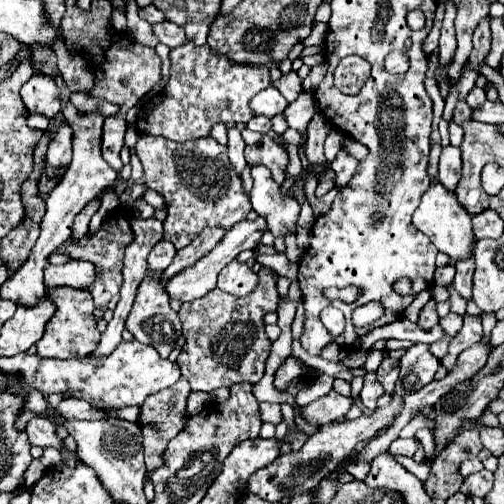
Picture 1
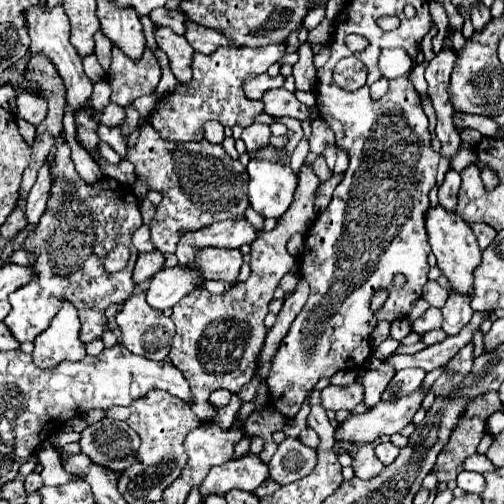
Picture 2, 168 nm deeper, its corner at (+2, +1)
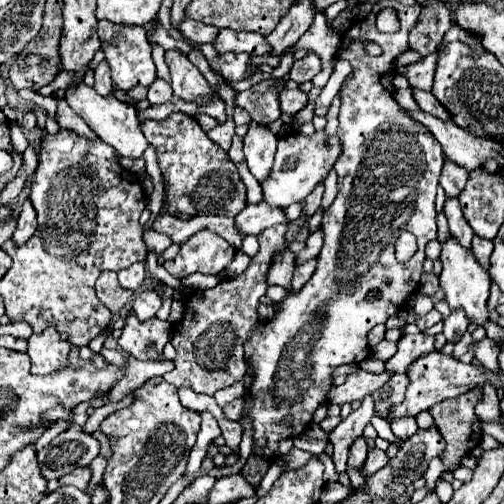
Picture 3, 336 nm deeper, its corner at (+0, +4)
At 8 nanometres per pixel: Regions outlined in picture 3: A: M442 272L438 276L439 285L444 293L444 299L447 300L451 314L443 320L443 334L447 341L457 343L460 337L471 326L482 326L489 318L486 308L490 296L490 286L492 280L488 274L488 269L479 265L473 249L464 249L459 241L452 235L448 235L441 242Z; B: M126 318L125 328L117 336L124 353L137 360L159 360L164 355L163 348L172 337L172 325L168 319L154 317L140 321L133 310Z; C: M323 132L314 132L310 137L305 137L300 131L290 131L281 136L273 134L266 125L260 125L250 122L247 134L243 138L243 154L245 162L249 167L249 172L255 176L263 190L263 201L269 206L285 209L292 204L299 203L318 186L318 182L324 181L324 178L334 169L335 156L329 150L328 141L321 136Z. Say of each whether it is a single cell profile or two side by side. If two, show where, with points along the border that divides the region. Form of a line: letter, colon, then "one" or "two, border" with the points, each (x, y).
A: two, border (451, 309), (460, 308), (466, 314), (467, 320), (471, 325)
B: one
C: two, border (278, 138), (272, 165), (268, 175), (260, 183)

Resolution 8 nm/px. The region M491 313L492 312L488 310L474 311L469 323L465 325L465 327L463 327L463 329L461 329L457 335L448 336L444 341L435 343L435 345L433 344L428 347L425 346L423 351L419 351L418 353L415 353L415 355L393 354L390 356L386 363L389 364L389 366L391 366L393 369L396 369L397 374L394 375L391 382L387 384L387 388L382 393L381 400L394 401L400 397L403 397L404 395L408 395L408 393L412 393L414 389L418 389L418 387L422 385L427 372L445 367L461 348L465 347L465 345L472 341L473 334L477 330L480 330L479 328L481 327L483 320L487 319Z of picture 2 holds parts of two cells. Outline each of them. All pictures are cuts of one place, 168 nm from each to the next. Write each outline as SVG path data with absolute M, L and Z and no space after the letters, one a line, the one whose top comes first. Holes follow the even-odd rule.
M488 310L474 311L469 323L457 333L448 336L444 341L435 345L425 346L423 351L411 354L393 354L387 360L387 364L393 369L420 368L425 372L445 367L458 351L472 341L473 334L480 330L484 319L487 319L492 312Z
M420 368L397 370L397 374L393 376L393 379L383 391L381 400L394 401L408 395L408 393L412 393L414 389L418 389L422 385L425 375L427 375L427 372Z

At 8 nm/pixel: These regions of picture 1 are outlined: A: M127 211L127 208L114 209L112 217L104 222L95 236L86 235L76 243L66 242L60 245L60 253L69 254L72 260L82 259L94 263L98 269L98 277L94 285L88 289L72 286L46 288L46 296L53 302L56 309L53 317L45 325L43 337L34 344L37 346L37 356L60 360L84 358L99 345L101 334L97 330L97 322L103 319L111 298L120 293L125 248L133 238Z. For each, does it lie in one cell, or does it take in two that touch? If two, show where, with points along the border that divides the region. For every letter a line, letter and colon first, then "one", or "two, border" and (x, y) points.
A: two, border (88, 289), (87, 291), (94, 305), (93, 315), (98, 320)

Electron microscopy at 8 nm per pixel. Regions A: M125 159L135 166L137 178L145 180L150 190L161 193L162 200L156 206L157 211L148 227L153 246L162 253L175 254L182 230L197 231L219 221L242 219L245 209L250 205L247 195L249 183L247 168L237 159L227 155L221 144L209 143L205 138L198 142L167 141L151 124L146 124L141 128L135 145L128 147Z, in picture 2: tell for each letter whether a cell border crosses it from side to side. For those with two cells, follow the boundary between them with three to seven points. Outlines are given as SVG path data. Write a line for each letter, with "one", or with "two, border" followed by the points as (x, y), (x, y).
A: one

